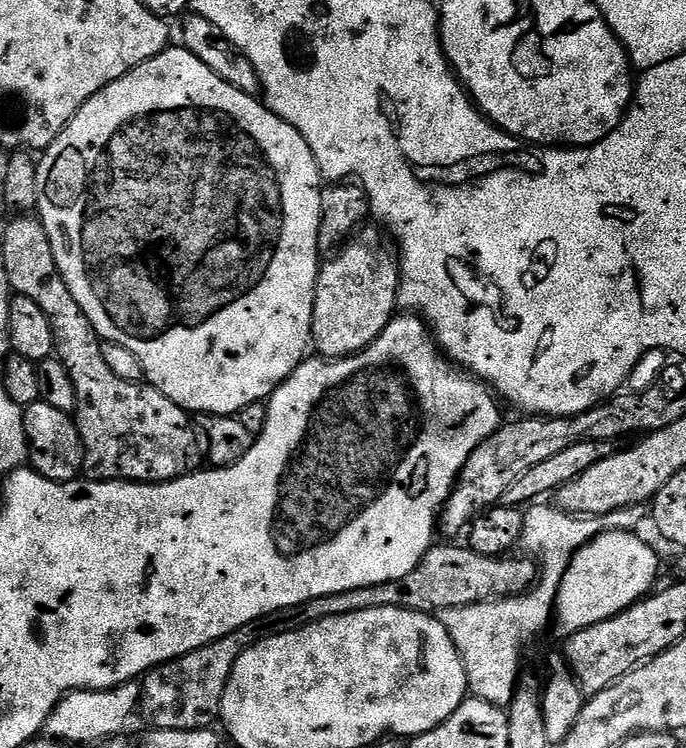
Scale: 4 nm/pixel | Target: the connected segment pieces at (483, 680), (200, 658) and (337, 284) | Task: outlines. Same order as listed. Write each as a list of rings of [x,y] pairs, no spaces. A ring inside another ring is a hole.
[[[536,502],[524,512],[520,544],[528,551],[525,553],[529,557],[542,561],[542,571],[533,587],[519,596],[501,596],[498,600],[447,608],[438,613],[442,626],[446,626],[462,658],[469,693],[477,700],[490,702],[505,710],[511,706],[516,685],[522,676],[520,655],[524,652],[524,644],[530,643],[547,624],[549,627],[556,607],[556,595],[572,555],[586,542],[604,532],[640,530],[644,520],[646,524],[650,516],[649,509],[643,504],[626,506],[601,516],[572,516],[569,512],[563,512],[559,506],[549,504]]]
[[[252,626],[239,628],[237,632],[226,634],[226,638],[218,638],[147,673],[142,680],[142,712],[144,708],[145,714],[152,719],[151,727],[166,730],[212,728],[217,723],[222,694],[234,670],[234,662],[238,662],[247,648],[256,643],[256,630]]]
[[[383,227],[359,229],[337,251],[329,255],[320,265],[320,273],[316,279],[314,294],[314,314],[312,315],[312,344],[321,357],[330,360],[342,360],[361,352],[370,346],[386,330],[386,326],[397,311],[396,291],[400,288],[400,257],[389,233]]]

